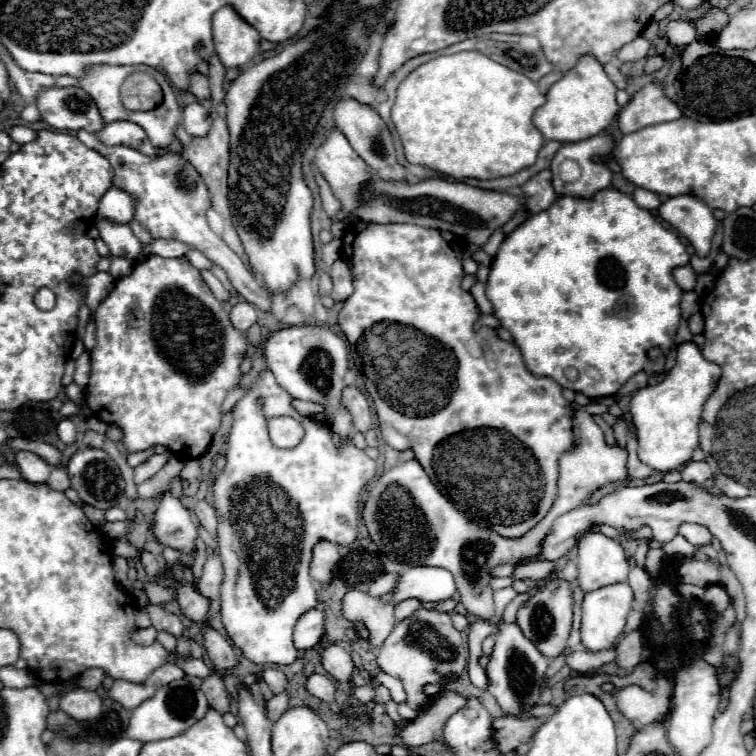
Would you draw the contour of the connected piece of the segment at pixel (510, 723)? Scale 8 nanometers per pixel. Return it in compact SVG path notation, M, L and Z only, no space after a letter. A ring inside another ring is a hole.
M498 718L494 720L494 728L496 728L496 740L498 740L498 748L500 752L512 752L518 746L526 744L532 740L532 736L536 734L536 728L540 728L542 720L540 718Z

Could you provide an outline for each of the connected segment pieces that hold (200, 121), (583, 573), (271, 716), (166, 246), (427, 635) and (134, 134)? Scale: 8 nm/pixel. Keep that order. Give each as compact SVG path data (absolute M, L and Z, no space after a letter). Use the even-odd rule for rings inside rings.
M200 102L188 104L184 108L182 126L190 136L206 136L206 132L210 130L210 124L212 124L212 116Z
M590 530L578 540L578 578L580 590L590 592L628 576L628 560L618 540Z
M276 694L266 702L266 716L270 722L276 722L284 712L288 710L288 698L286 694Z
M152 240L150 244L142 246L142 252L164 258L176 258L176 256L184 256L188 252L188 246L178 240Z
M416 610L410 618L396 624L392 634L384 640L376 664L380 670L398 678L404 684L408 696L406 704L416 712L424 712L432 706L432 698L424 692L424 686L440 686L442 678L448 684L452 676L460 676L466 670L466 662L462 662L462 634L452 626L450 614Z
M116 120L116 122L106 124L100 132L96 132L96 138L100 142L104 142L106 146L126 144L126 146L132 146L132 148L140 150L142 154L148 154L148 156L156 154L156 148L148 140L144 128L140 128L138 124L128 122L128 120Z

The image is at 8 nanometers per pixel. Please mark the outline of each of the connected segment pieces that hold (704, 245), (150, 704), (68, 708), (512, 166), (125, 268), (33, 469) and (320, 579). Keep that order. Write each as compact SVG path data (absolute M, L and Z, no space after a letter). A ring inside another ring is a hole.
M674 196L658 208L658 214L690 240L698 256L706 256L710 252L716 220L702 200L696 196Z
M176 680L172 684L166 684L156 690L156 694L148 700L144 700L138 708L132 710L130 726L126 730L128 738L142 740L142 742L152 742L152 740L164 740L178 736L180 732L186 732L190 726L194 726L198 720L204 718L208 712L208 702L202 690L188 680Z
M74 688L74 690L60 696L60 708L76 720L88 722L88 720L94 720L100 714L102 698L96 690Z
M458 52L432 58L402 80L392 122L410 164L428 166L456 180L492 180L536 162L544 136L532 124L532 114L544 102L544 94L528 76L480 52Z
M112 258L112 266L110 266L110 274L114 278L126 276L128 272L132 272L132 262L126 258Z
M16 452L16 464L20 468L20 474L28 482L46 482L52 466L46 460L40 460L34 452Z
M318 542L314 548L314 558L310 564L310 576L320 584L328 586L332 584L336 576L336 566L340 562L340 550L332 542Z

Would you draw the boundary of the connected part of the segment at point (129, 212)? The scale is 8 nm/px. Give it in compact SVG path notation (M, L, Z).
M110 188L98 206L96 218L104 218L104 220L112 220L114 224L128 224L134 216L134 200L130 194L126 194L120 188Z

